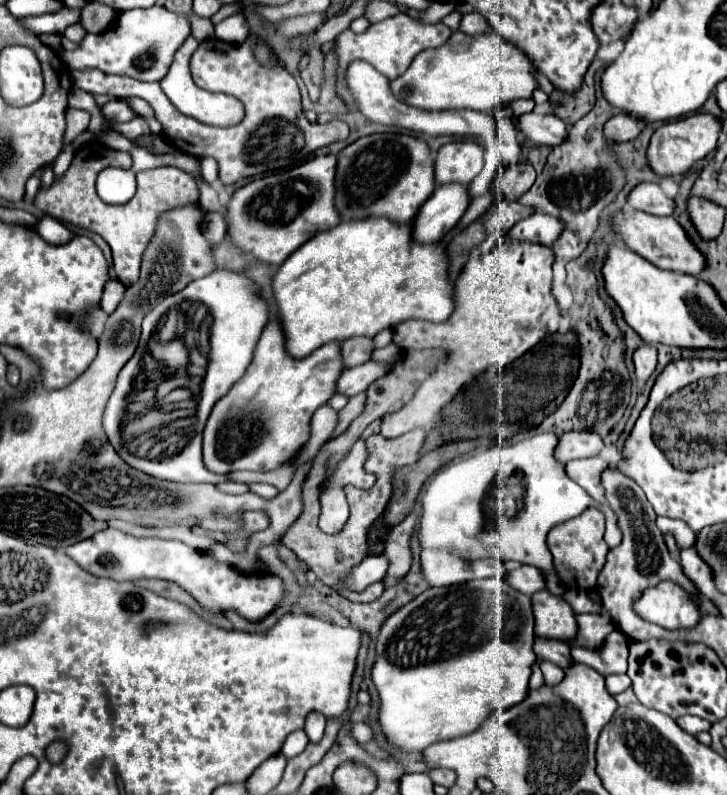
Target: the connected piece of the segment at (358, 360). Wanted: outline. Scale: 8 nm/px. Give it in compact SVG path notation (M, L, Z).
M351 337L349 341L343 343L343 359L345 359L345 367L357 367L365 361L371 359L375 345L371 337Z

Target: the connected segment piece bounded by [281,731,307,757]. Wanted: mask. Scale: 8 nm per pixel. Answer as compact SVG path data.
M297 731L297 733L291 733L291 735L285 739L285 743L283 743L283 747L281 747L281 753L287 757L287 753L293 751L293 747L305 747L305 745L307 745L307 735L305 735L305 731Z

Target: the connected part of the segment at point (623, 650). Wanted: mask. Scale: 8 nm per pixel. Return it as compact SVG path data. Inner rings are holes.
M613 631L607 635L601 647L583 649L573 647L573 659L587 667L593 667L601 675L626 673L628 666L629 645L627 637L621 631Z

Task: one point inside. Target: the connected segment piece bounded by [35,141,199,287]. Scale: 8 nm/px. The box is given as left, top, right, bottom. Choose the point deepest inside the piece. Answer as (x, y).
(128, 229)

